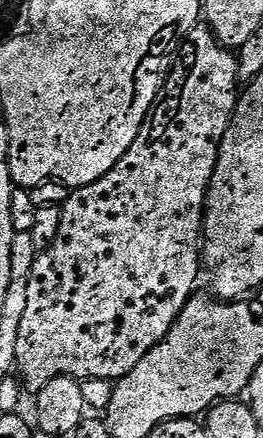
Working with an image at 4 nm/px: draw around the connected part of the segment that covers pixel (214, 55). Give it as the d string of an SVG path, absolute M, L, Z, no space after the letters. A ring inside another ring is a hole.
M199 24L185 35L182 47L178 50L178 63L170 70L166 78L166 87L162 95L156 98L148 121L140 128L136 140L132 140L132 148L124 152L124 156L110 169L87 186L79 186L69 191L70 199L60 206L60 217L57 219L58 231L53 242L41 251L42 255L34 258L32 276L28 280L28 304L24 308L24 317L20 320L20 332L16 336L16 370L24 383L25 389L37 392L44 388L53 378L73 376L79 380L86 378L122 378L172 328L172 324L187 309L186 301L198 282L198 266L204 262L204 219L206 217L206 193L210 191L210 181L218 163L218 153L222 147L224 136L234 118L234 109L238 106L240 83L238 81L238 59L231 47L223 46L209 26Z

